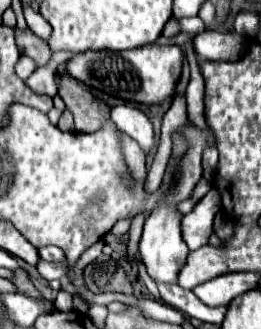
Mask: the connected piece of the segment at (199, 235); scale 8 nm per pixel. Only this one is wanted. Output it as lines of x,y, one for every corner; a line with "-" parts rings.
210,189
206,197
202,197
190,213
182,215
182,221
180,221
182,239
190,249
198,249
208,243
208,237
214,231
212,229
214,215
218,211
220,211
220,197
214,189

